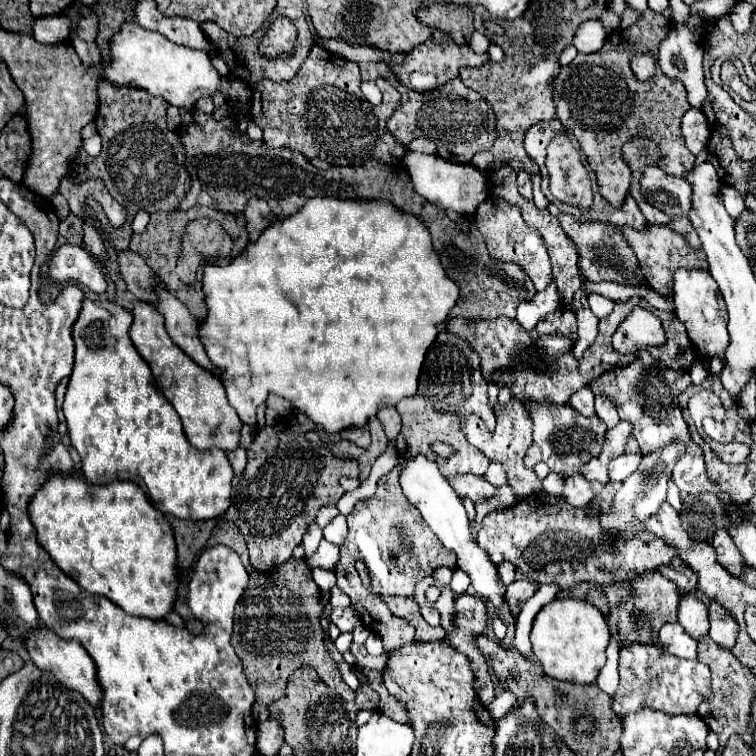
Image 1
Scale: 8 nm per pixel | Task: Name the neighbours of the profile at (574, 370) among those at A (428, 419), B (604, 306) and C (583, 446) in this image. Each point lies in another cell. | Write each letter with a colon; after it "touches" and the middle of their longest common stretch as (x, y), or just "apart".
A: touches (472, 348)
B: touches (609, 312)
C: touches (546, 401)

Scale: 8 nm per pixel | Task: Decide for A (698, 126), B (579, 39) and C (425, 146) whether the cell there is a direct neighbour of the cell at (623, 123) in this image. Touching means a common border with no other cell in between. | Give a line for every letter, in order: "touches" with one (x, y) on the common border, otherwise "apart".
A: touches (683, 136)
B: touches (598, 49)
C: apart

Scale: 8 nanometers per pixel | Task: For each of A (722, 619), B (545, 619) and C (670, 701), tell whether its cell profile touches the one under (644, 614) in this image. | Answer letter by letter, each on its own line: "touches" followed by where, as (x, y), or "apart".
A: apart
B: touches (608, 627)
C: touches (640, 642)

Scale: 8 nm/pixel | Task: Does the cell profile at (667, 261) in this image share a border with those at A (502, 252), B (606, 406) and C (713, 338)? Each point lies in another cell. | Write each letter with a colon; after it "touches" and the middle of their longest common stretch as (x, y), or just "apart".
A: apart
B: apart
C: touches (683, 268)

